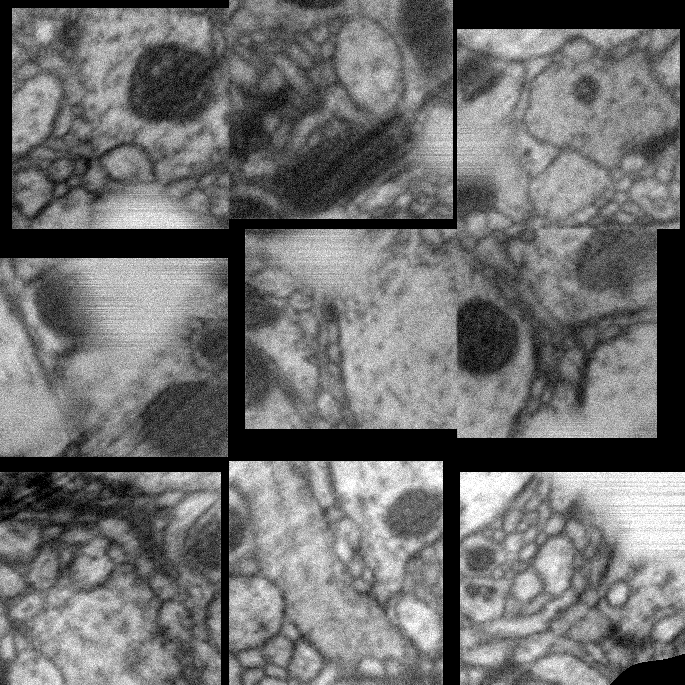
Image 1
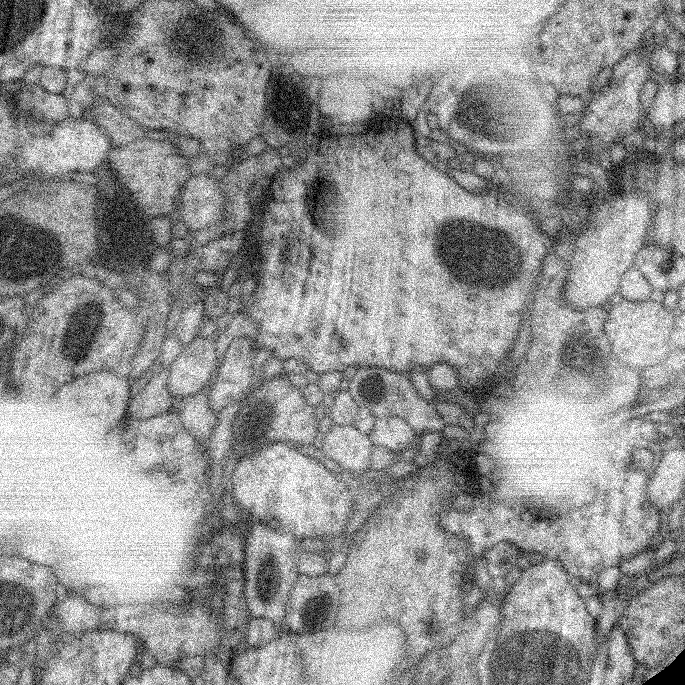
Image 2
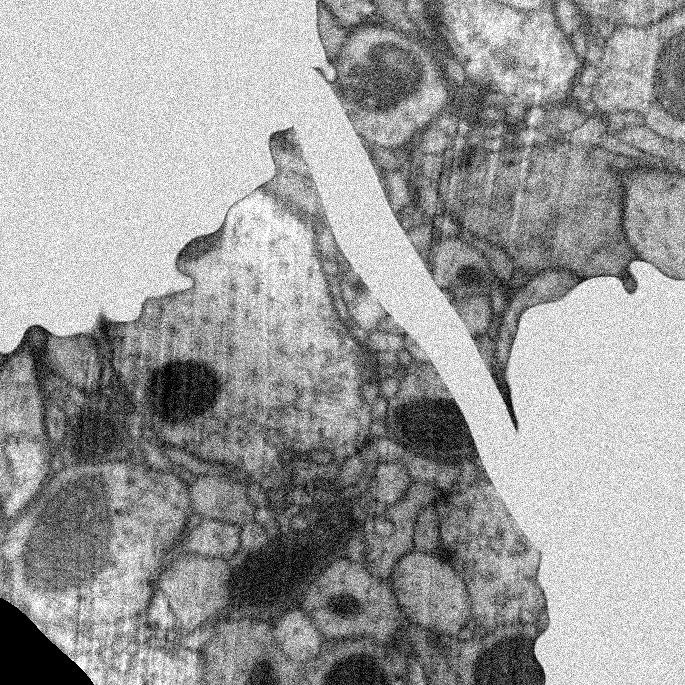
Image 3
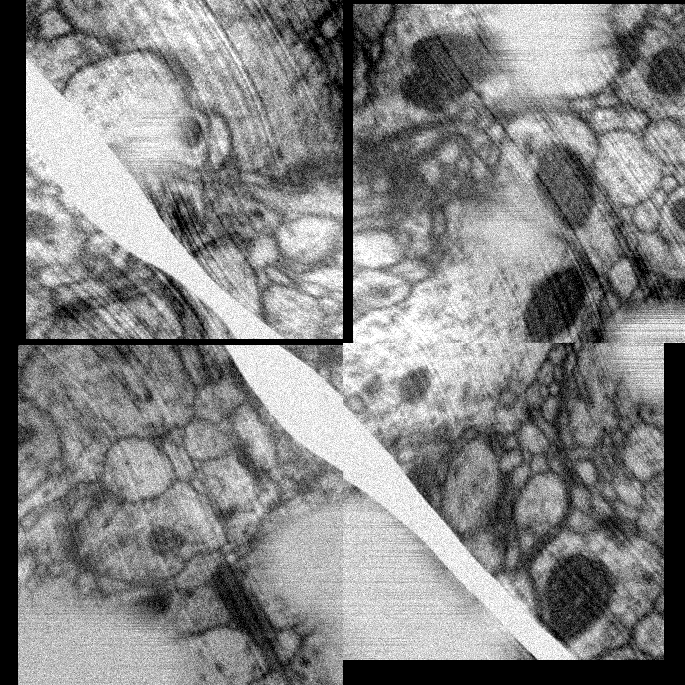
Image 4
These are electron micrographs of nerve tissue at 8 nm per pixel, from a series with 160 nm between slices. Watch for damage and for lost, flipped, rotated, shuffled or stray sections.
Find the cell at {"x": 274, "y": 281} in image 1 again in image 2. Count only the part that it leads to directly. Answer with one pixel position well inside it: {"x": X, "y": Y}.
{"x": 347, "y": 445}

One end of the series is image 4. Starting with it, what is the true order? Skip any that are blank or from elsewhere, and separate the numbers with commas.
4, 2, 3, 1

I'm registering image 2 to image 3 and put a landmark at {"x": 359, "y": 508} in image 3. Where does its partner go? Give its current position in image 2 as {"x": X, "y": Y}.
{"x": 184, "y": 342}

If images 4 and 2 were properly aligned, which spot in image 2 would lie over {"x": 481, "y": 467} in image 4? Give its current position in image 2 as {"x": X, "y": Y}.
{"x": 345, "y": 107}

